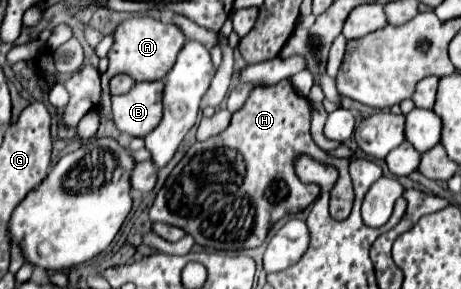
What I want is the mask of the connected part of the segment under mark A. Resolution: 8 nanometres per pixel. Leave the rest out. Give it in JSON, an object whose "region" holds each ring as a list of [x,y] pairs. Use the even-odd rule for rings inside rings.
{"region":[[[133,16],[123,20],[113,32],[113,46],[107,54],[109,68],[103,72],[103,84],[107,86],[109,78],[115,74],[129,74],[135,82],[145,80],[163,80],[165,72],[173,66],[177,52],[183,48],[185,36],[175,24],[165,24],[149,16]]]}

